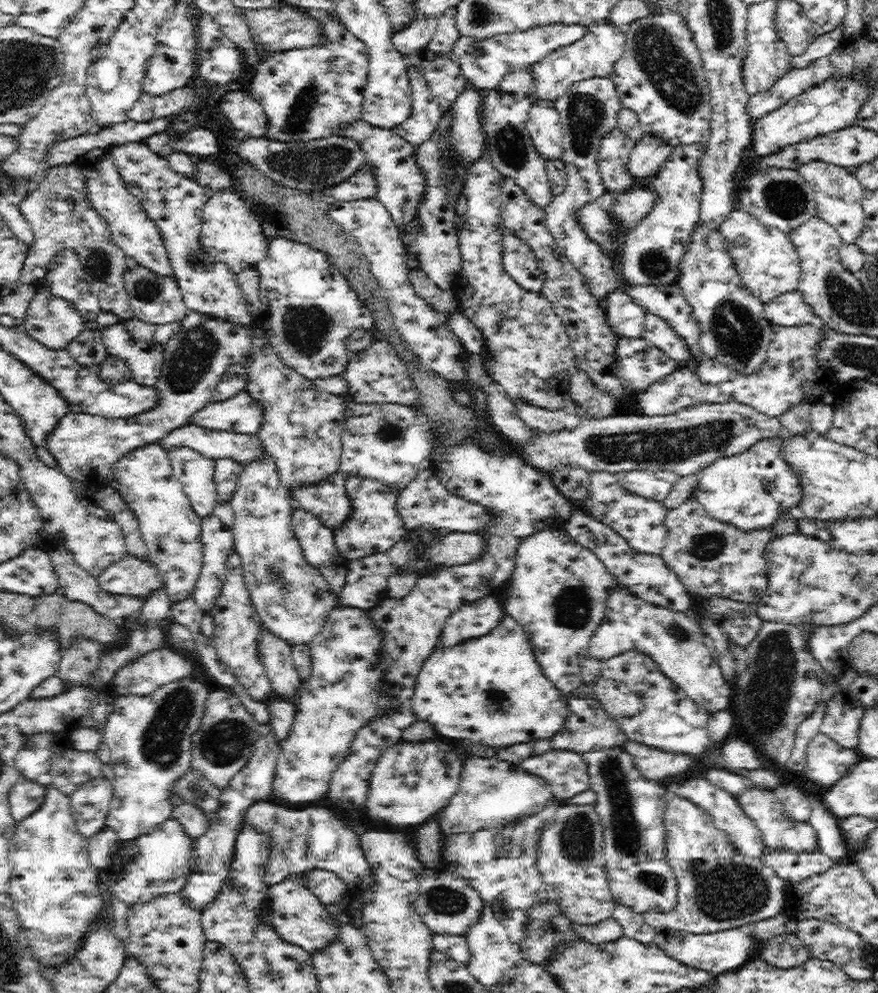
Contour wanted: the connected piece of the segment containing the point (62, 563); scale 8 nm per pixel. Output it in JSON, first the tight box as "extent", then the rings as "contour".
{"extent":[48,545,144,621],"contour":[[[65,545],[59,546],[56,549],[48,549],[54,571],[58,582],[62,585],[62,592],[71,601],[81,602],[88,605],[95,613],[101,614],[106,618],[113,621],[123,621],[133,617],[133,615],[140,610],[144,604],[144,599],[136,597],[125,597],[124,595],[112,594],[105,591],[98,582],[97,577],[92,576],[89,572],[86,572],[74,556],[74,553],[69,550]]]}

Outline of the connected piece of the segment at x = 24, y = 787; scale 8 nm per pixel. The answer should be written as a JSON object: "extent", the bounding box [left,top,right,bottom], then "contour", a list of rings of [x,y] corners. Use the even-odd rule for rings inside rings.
{"extent":[11,779,51,820],"contour":[[[25,779],[11,789],[11,809],[14,818],[24,820],[42,808],[47,802],[47,794],[51,785],[34,782],[34,779]]]}

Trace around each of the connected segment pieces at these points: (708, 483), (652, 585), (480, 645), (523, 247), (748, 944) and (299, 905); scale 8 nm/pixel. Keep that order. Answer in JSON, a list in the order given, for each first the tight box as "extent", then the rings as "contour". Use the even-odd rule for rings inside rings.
[{"extent":[693,440,801,533],"contour":[[[760,440],[753,447],[750,447],[744,454],[735,457],[723,458],[718,460],[708,469],[699,474],[699,483],[696,487],[693,497],[697,499],[705,509],[708,516],[725,525],[730,525],[742,533],[754,533],[756,531],[766,530],[781,507],[790,507],[796,511],[797,496],[801,495],[800,488],[797,488],[797,478],[792,469],[776,454],[776,448],[772,448],[772,441]],[[770,478],[775,482],[775,493],[764,492],[762,480]]]},{"extent":[564,507,697,613],"contour":[[[578,507],[564,523],[572,538],[582,542],[584,546],[590,546],[607,566],[609,573],[618,578],[619,582],[627,583],[640,598],[682,613],[692,611],[697,605],[683,580],[664,562],[661,555],[639,553],[612,526],[606,526],[595,518],[583,514]]]},{"extent":[413,614,569,750],"contour":[[[508,614],[500,619],[494,630],[480,638],[466,641],[451,649],[436,648],[420,671],[413,700],[418,719],[436,726],[438,734],[447,741],[498,750],[552,738],[562,730],[569,714],[567,698],[562,696],[543,673],[535,659],[530,639]]]},{"extent":[497,224,545,291],"contour":[[[498,224],[497,232],[502,238],[503,268],[512,275],[517,282],[530,291],[541,291],[545,281],[545,275],[538,268],[538,259],[532,251],[532,246],[528,241],[516,236],[516,233]]]},{"extent":[653,926,756,974],"contour":[[[667,926],[657,927],[655,931],[653,943],[667,951],[672,958],[688,966],[694,966],[700,970],[710,970],[716,974],[735,971],[737,968],[743,967],[748,962],[756,942],[754,938],[745,935],[738,928],[706,934],[686,932]]]},{"extent":[269,877,336,953],"contour":[[[290,877],[277,885],[273,885],[269,893],[271,896],[269,921],[273,929],[277,930],[278,934],[282,934],[288,942],[302,946],[313,953],[314,950],[318,950],[320,946],[328,943],[336,934],[336,927],[332,925],[332,919],[325,912],[324,904],[308,889],[304,888],[300,881],[296,881],[295,877]]]}]

